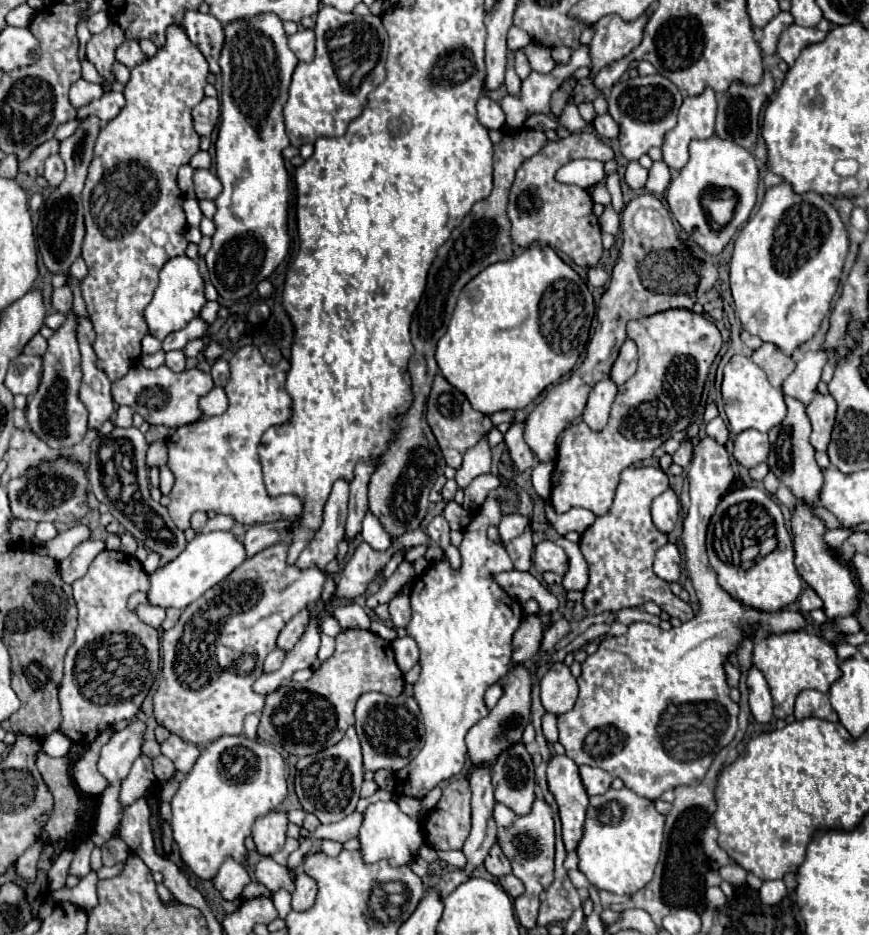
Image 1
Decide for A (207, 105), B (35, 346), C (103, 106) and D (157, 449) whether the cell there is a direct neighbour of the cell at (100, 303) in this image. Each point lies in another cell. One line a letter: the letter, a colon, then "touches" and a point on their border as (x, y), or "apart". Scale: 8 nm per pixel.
A: touches (191, 117)
B: apart
C: touches (120, 110)
D: apart

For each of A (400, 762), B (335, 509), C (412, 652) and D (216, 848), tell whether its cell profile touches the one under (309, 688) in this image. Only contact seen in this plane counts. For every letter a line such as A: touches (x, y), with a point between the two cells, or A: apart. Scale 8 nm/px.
A: touches (370, 692)
B: apart
C: touches (395, 661)
D: touches (272, 745)

